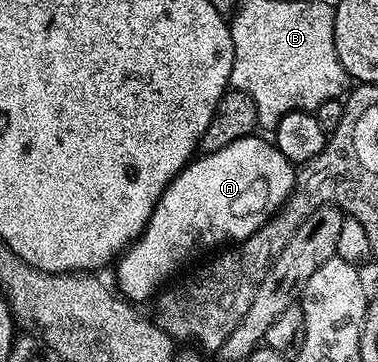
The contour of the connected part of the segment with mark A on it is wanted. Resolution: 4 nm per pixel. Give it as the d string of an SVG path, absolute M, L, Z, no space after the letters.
M251 134L239 141L231 141L231 145L226 145L215 153L194 158L188 167L183 168L165 186L165 192L147 221L145 232L125 248L115 263L116 290L130 303L141 305L144 299L152 300L166 282L164 279L180 263L187 262L196 247L213 247L225 238L240 241L251 237L251 233L263 226L285 202L293 188L295 165L290 159L283 157L283 153L279 153L279 149L274 147L268 138L257 138L256 134Z

